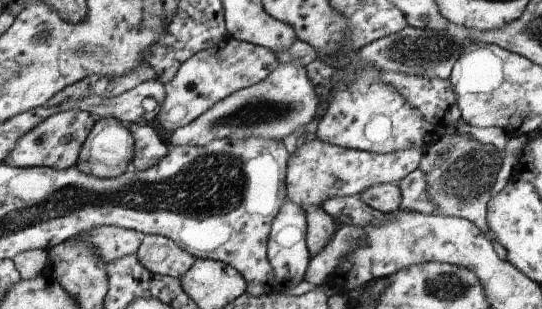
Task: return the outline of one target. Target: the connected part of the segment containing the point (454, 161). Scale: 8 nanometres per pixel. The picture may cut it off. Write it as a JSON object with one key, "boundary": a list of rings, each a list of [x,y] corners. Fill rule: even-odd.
{"boundary":[[[444,135],[424,150],[420,169],[426,172],[429,179],[428,195],[434,200],[434,214],[438,216],[452,216],[466,218],[486,235],[493,243],[497,255],[506,260],[506,251],[498,245],[486,227],[486,218],[489,217],[490,201],[494,199],[494,186],[498,174],[501,173],[503,150],[495,149],[493,145],[478,142],[463,136]]]}

